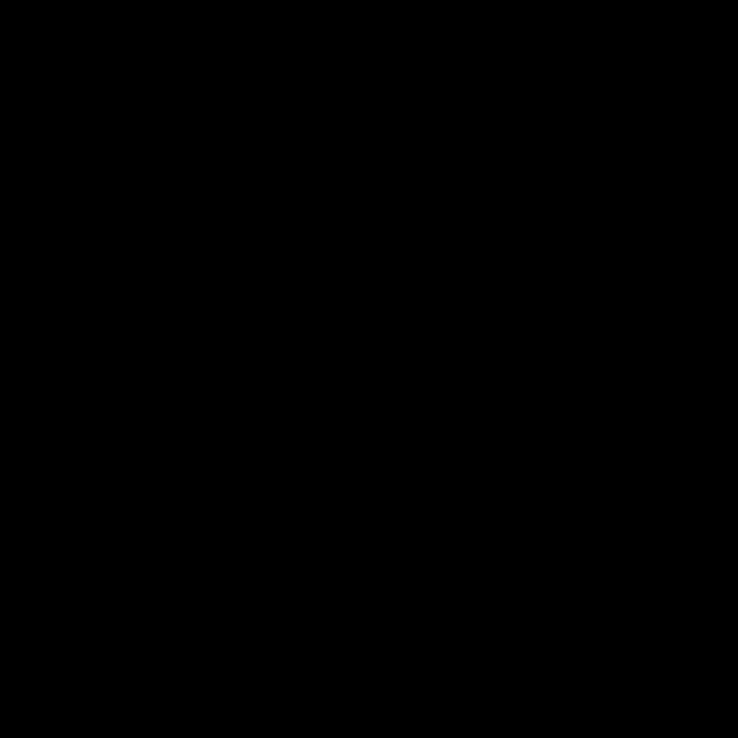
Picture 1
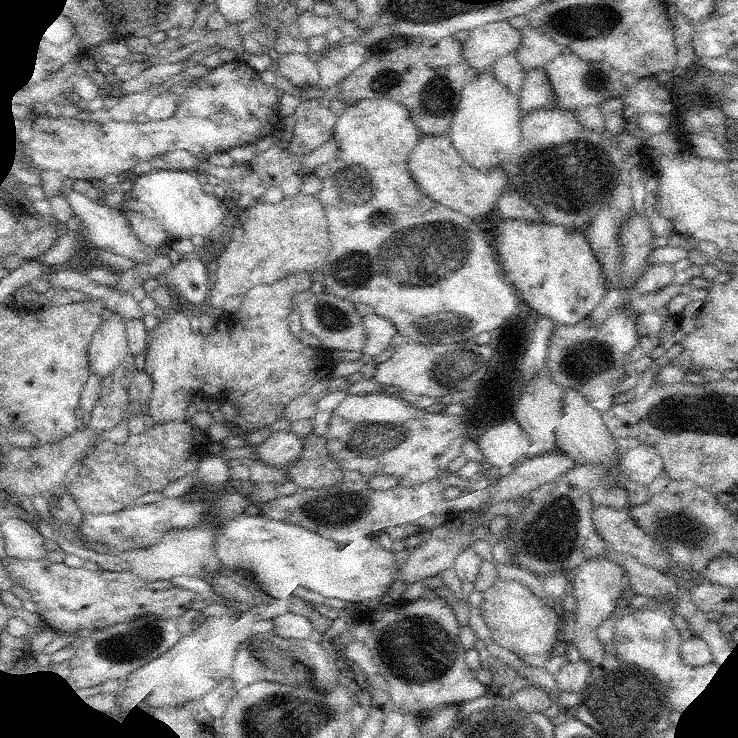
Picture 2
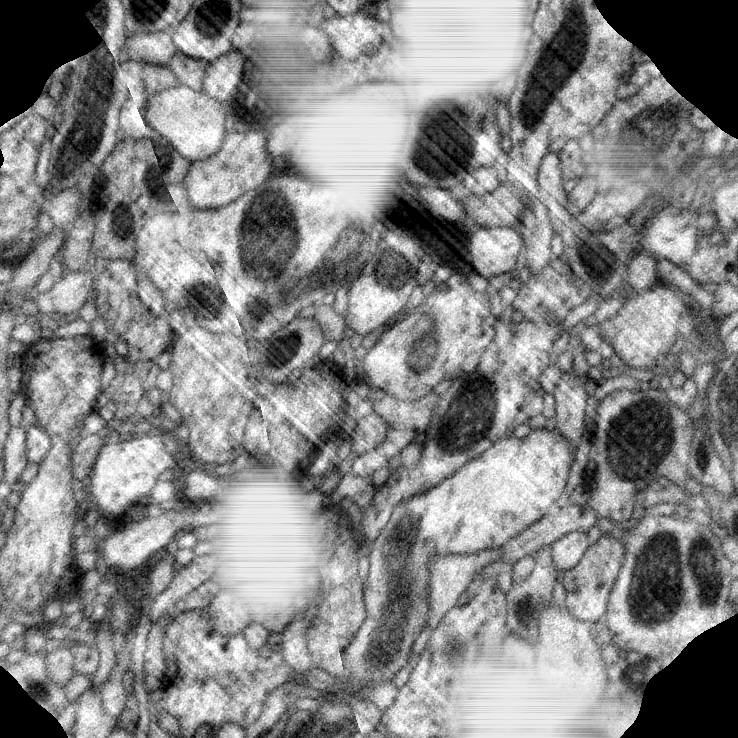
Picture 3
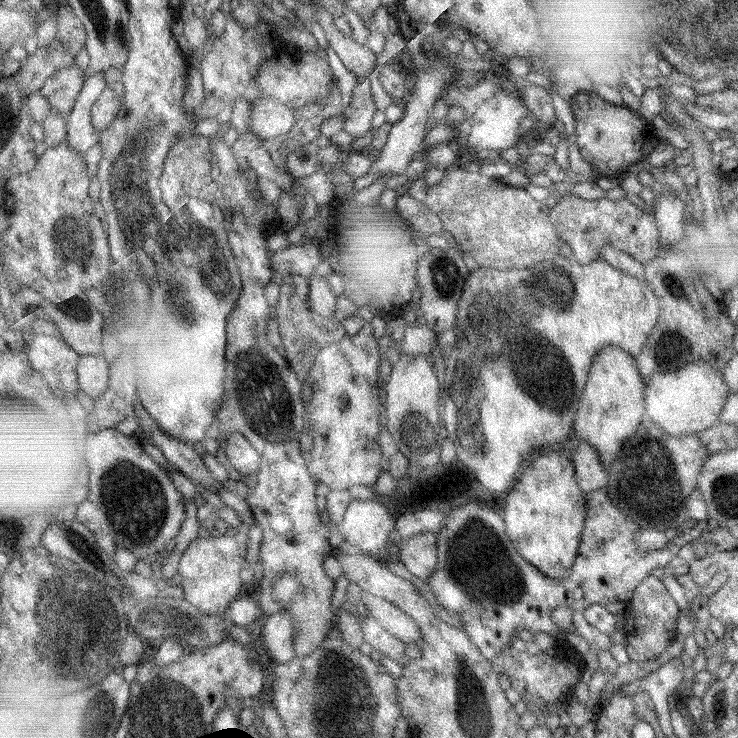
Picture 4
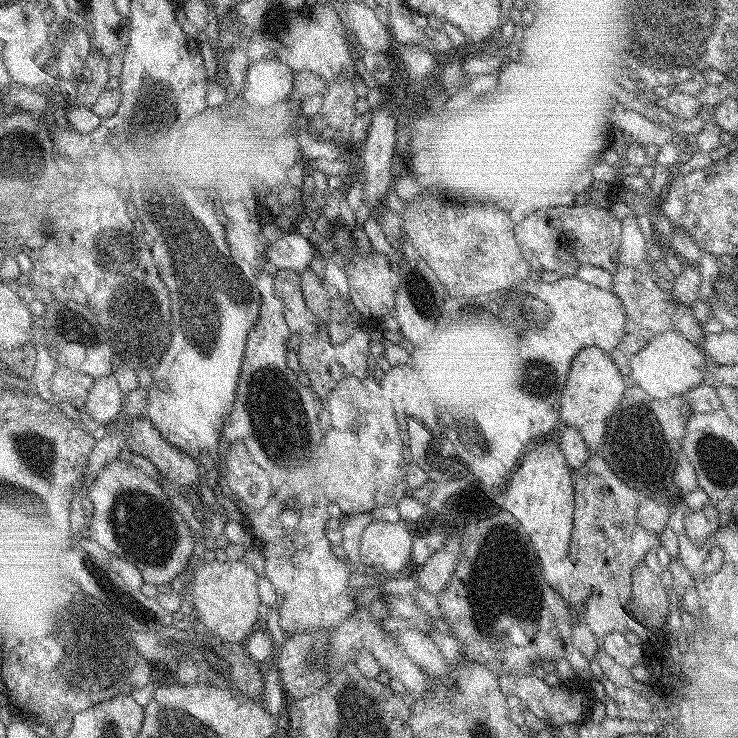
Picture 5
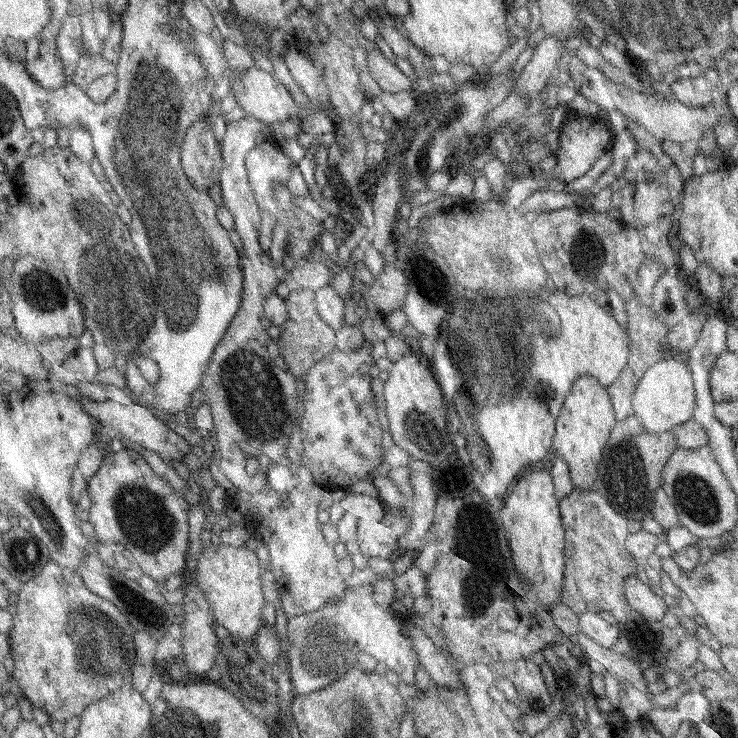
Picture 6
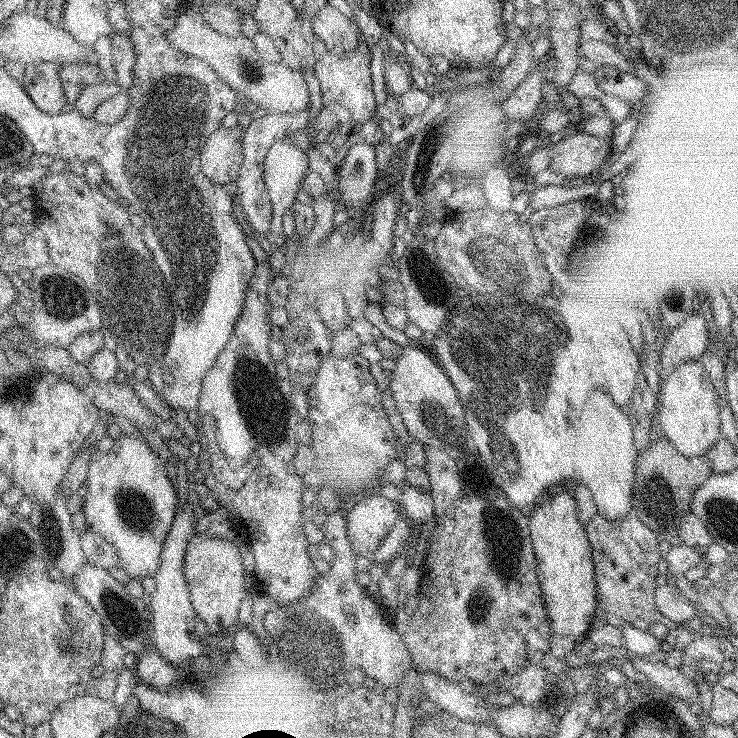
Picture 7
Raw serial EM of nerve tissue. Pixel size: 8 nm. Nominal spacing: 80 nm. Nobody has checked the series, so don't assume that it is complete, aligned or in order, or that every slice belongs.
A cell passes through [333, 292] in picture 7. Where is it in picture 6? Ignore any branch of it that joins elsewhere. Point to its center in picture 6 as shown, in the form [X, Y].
[332, 307]

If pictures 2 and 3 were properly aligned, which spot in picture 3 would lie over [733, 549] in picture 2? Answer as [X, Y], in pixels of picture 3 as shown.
[681, 104]

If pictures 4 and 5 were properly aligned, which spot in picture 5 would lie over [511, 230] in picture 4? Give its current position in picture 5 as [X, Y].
[476, 253]

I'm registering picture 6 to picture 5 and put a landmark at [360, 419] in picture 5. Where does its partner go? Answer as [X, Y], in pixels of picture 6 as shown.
[332, 393]

